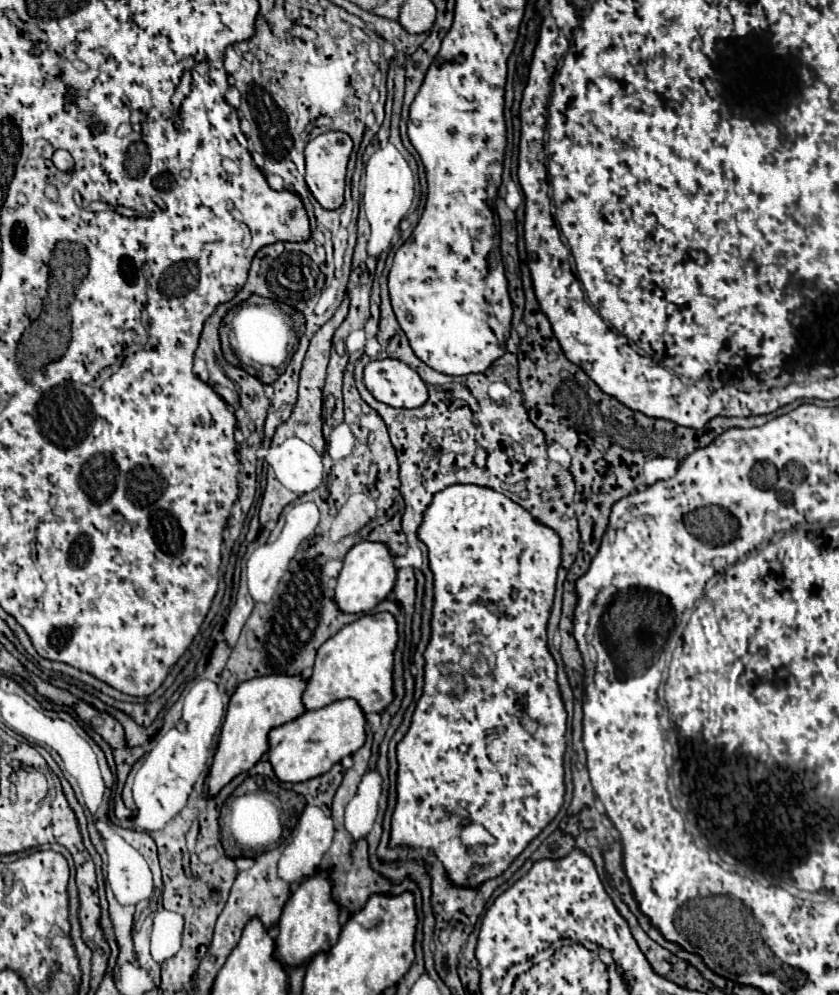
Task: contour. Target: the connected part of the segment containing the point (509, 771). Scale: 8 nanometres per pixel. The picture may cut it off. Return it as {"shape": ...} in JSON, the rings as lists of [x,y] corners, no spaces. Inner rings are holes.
{"shape":[[[450,485],[444,491],[436,493],[430,507],[424,513],[424,521],[418,529],[418,537],[428,547],[430,569],[434,573],[434,615],[432,615],[432,639],[426,647],[426,667],[424,667],[424,695],[416,705],[412,727],[398,743],[398,803],[392,817],[392,835],[390,847],[394,845],[410,845],[410,847],[428,847],[432,849],[444,863],[448,877],[456,885],[470,885],[478,887],[486,879],[502,875],[510,863],[524,851],[524,847],[556,817],[564,801],[564,731],[566,731],[566,711],[564,703],[558,693],[556,683],[556,663],[546,645],[546,623],[550,617],[550,607],[556,589],[556,571],[560,567],[560,537],[546,525],[540,525],[526,509],[518,503],[510,501],[506,495],[496,493],[488,487],[478,485]],[[526,697],[528,701],[528,715],[538,723],[536,733],[526,733],[518,721],[518,705],[516,701]],[[464,823],[480,823],[486,827],[492,837],[496,839],[490,847],[468,847],[462,843],[462,825]]]}

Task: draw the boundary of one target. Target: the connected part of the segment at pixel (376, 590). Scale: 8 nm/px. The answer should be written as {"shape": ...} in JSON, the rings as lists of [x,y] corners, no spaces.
{"shape":[[[360,541],[348,551],[344,559],[344,569],[338,575],[338,585],[334,589],[338,607],[344,613],[370,613],[394,589],[396,573],[398,571],[394,567],[394,555],[390,553],[386,543]]]}

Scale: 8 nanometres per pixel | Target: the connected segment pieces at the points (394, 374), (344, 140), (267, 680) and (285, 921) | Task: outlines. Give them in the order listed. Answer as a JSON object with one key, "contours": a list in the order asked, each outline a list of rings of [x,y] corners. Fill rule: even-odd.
{"contours":[[[[398,359],[370,361],[364,369],[364,385],[390,407],[416,409],[428,399],[428,389],[420,375]]],[[[328,131],[306,145],[306,183],[314,199],[326,209],[338,209],[344,201],[346,165],[352,151],[352,139],[344,131]]],[[[264,675],[240,683],[236,687],[226,709],[218,749],[214,755],[214,763],[210,767],[210,785],[208,785],[210,795],[216,795],[238,773],[248,771],[262,759],[262,755],[270,747],[268,733],[274,727],[294,721],[306,713],[306,707],[302,707],[302,693],[306,691],[306,683],[308,681],[302,675]]],[[[316,871],[306,877],[298,889],[290,895],[282,915],[280,915],[280,933],[276,937],[276,957],[286,965],[300,965],[310,961],[320,951],[330,951],[340,935],[340,907],[330,895],[330,871]]]]}

